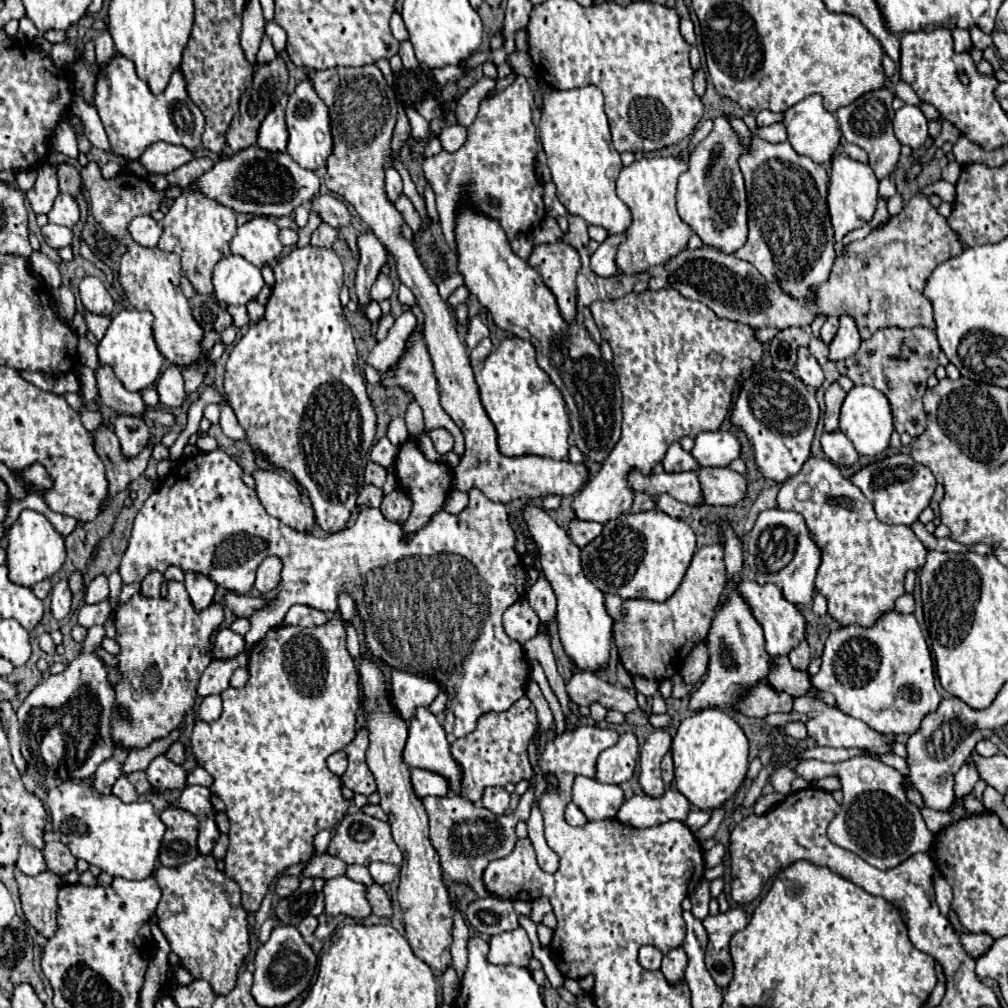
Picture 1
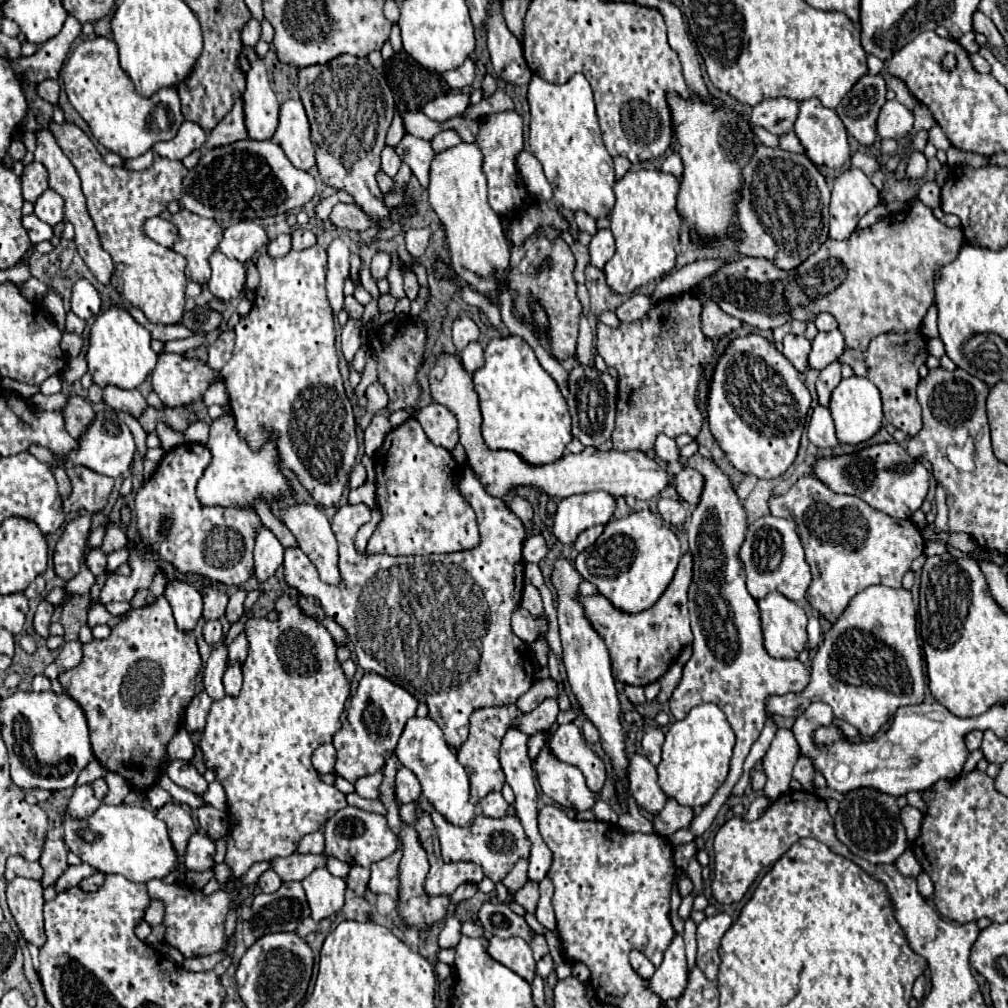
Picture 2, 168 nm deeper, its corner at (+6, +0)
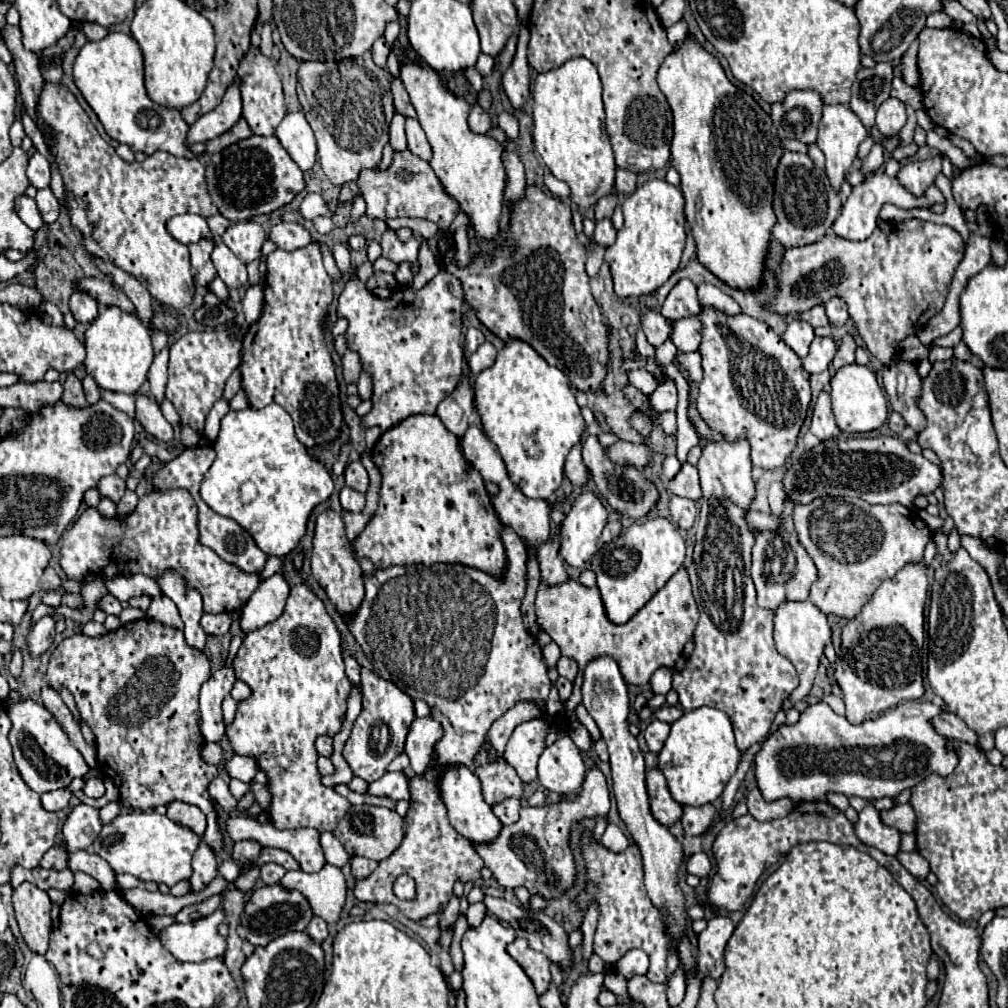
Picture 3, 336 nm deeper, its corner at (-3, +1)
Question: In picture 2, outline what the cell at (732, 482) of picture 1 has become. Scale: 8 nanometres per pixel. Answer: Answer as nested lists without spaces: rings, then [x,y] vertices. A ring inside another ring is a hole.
[[[684,465],[684,469],[674,477],[674,489],[682,501],[696,505],[698,495],[702,495],[702,475],[698,475],[696,469]]]

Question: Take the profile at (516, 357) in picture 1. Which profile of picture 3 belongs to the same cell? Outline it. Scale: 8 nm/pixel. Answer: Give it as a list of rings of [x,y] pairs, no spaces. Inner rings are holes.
[[[523,340],[507,342],[491,368],[475,380],[475,402],[487,438],[499,448],[509,478],[529,498],[547,500],[563,480],[563,464],[569,450],[579,444],[583,418],[567,376],[549,366]]]

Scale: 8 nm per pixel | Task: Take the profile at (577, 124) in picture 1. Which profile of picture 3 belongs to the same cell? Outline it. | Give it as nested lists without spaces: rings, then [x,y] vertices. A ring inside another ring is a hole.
[[[573,58],[559,66],[557,70],[549,70],[539,74],[533,86],[533,142],[545,166],[557,180],[563,180],[571,188],[571,200],[579,208],[589,208],[597,204],[601,198],[615,192],[615,154],[609,142],[609,136],[603,128],[605,110],[601,100],[601,80],[595,66],[585,58]]]

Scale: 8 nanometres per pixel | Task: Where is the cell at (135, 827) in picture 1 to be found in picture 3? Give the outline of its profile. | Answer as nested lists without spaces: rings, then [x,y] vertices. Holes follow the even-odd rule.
[[[127,812],[103,824],[103,832],[91,844],[91,850],[99,854],[117,874],[131,874],[143,882],[165,882],[175,886],[179,880],[191,878],[191,858],[199,846],[199,836],[189,828],[175,824],[167,816],[151,812]]]

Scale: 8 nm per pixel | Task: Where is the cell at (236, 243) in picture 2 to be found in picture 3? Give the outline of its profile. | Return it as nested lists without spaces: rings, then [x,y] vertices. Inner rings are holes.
[[[245,220],[229,226],[221,240],[231,248],[237,258],[241,258],[243,262],[253,262],[261,258],[261,246],[267,240],[267,232],[261,224]]]

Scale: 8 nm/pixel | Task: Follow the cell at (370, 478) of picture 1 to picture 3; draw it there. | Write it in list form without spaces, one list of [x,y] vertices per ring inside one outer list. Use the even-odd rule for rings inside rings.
[[[351,462],[347,466],[347,470],[345,470],[345,482],[353,490],[359,490],[359,492],[367,490],[367,486],[369,486],[369,474],[363,468],[361,462]]]

